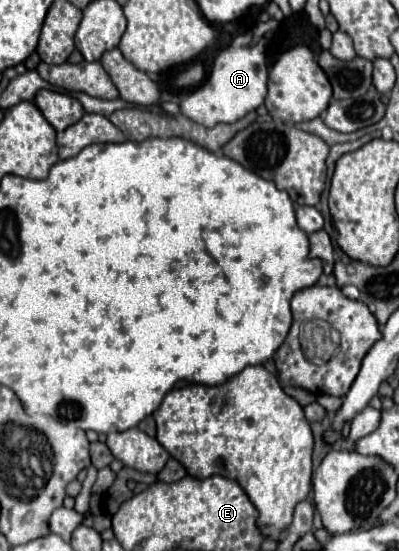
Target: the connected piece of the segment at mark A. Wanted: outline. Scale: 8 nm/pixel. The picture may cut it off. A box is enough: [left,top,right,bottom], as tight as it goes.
[180,37,268,127]

